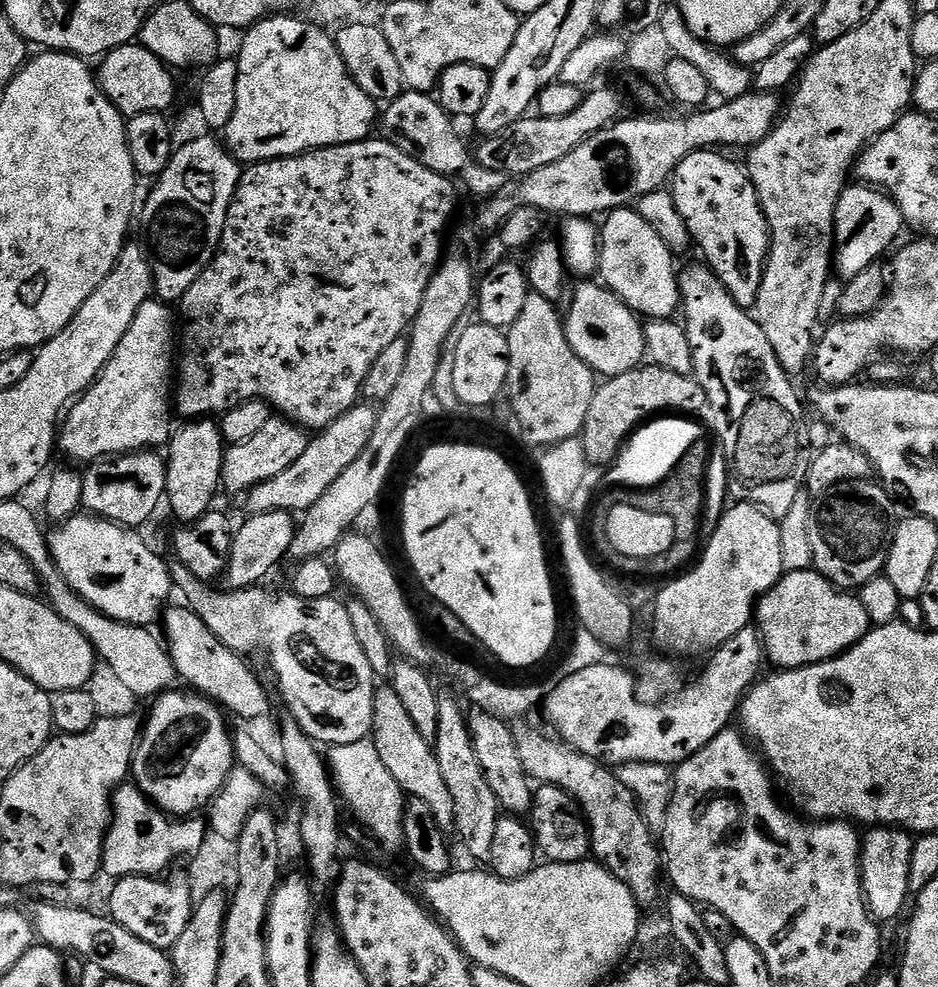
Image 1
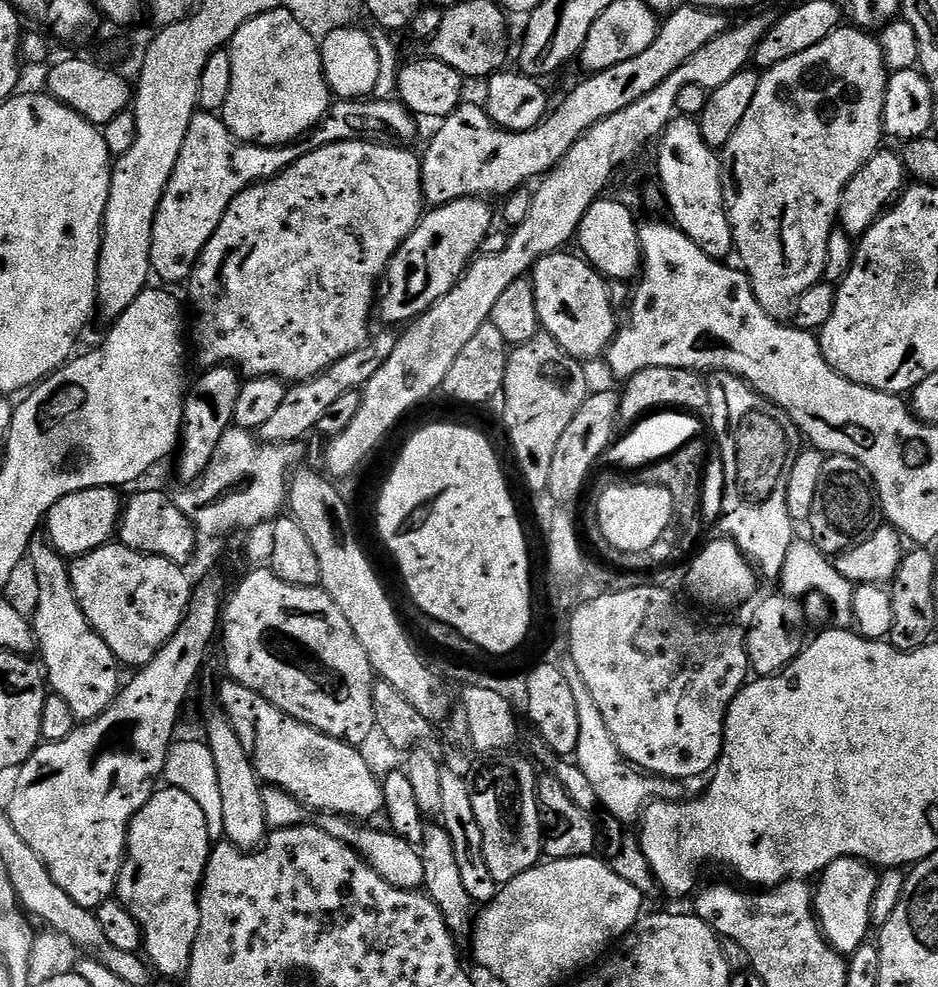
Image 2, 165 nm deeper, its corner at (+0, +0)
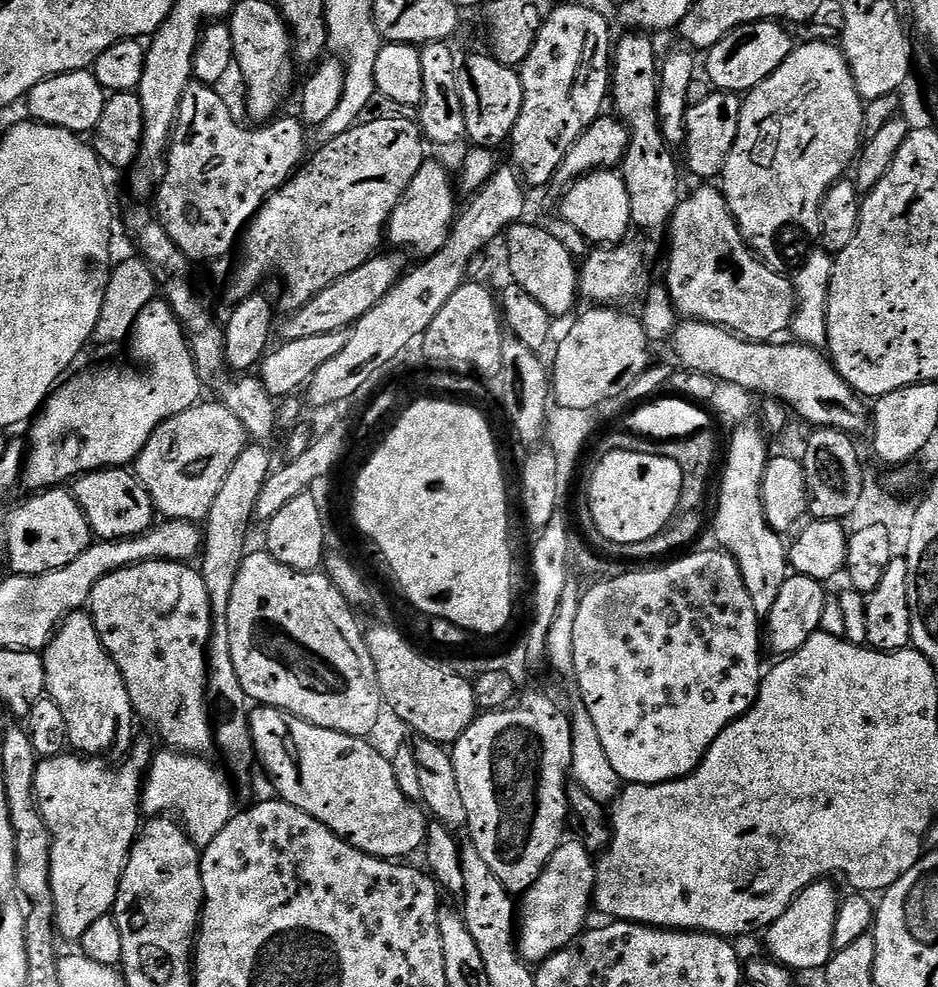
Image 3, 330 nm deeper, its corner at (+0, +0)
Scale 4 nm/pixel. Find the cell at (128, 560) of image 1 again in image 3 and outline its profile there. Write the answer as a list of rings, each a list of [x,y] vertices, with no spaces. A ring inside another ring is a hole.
[[[147,560],[141,564],[132,564],[129,568],[119,568],[106,574],[94,586],[90,601],[90,615],[96,624],[98,634],[106,646],[106,650],[114,658],[122,678],[126,682],[126,690],[130,694],[133,713],[140,716],[165,740],[169,749],[189,754],[208,754],[213,751],[214,737],[212,735],[212,722],[208,707],[208,640],[212,636],[212,607],[210,594],[206,594],[206,582],[195,567],[175,560]]]

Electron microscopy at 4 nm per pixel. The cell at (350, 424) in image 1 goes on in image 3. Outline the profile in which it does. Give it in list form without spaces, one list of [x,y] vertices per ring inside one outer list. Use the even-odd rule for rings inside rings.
[[[201,402],[154,430],[150,442],[134,461],[134,475],[150,494],[161,517],[169,520],[207,521],[210,506],[226,482],[226,474],[250,443],[248,431],[225,404]]]

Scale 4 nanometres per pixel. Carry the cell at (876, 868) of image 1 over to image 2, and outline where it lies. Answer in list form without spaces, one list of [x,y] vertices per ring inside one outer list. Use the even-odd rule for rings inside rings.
[[[843,856],[819,873],[818,881],[814,888],[814,907],[816,919],[820,922],[820,929],[824,932],[824,938],[841,954],[851,954],[858,951],[869,939],[868,931],[874,928],[872,923],[872,907],[874,906],[874,892],[878,890],[881,873],[877,871],[867,860],[857,856]]]

